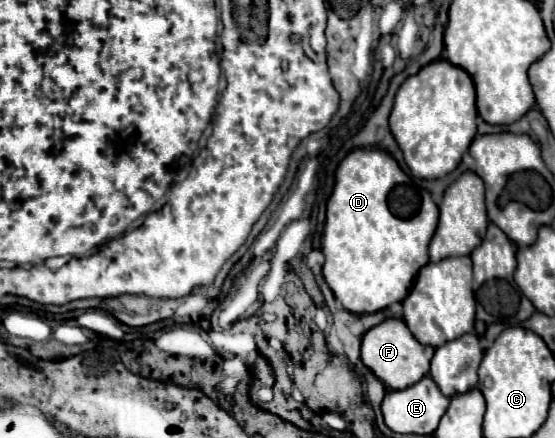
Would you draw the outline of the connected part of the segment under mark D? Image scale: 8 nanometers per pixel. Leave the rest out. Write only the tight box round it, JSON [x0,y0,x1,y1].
[323,150,439,314]

